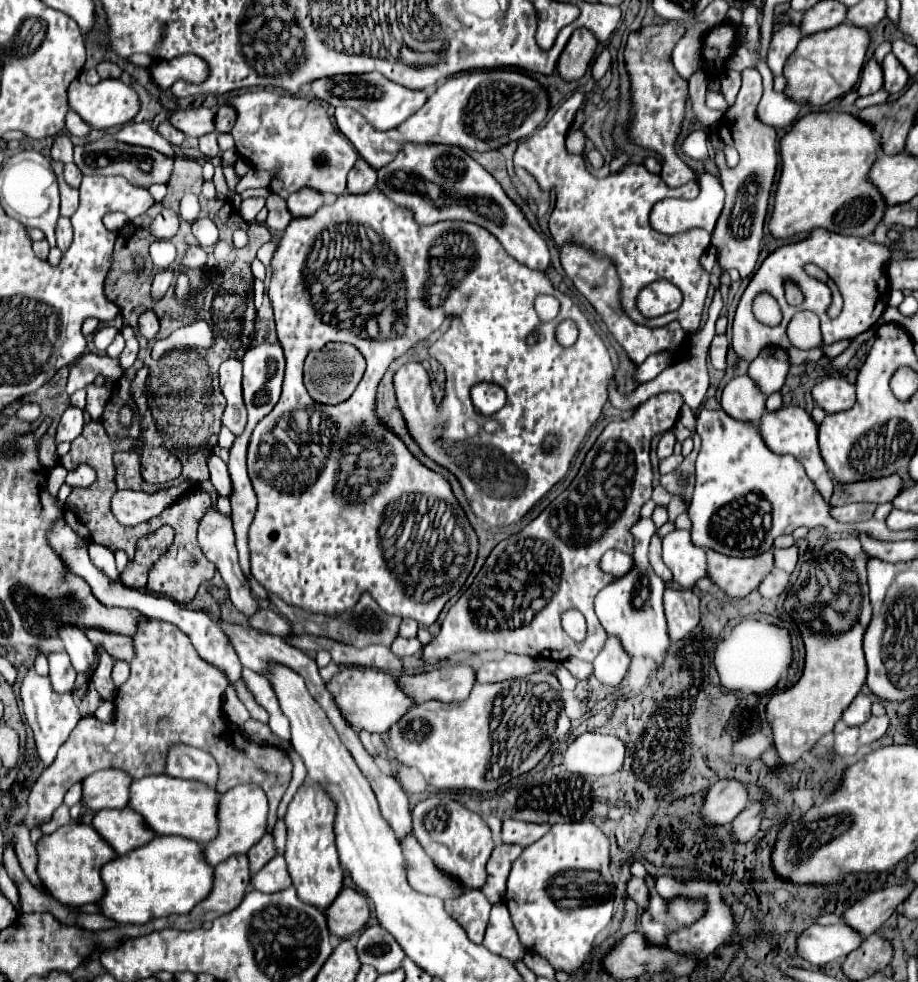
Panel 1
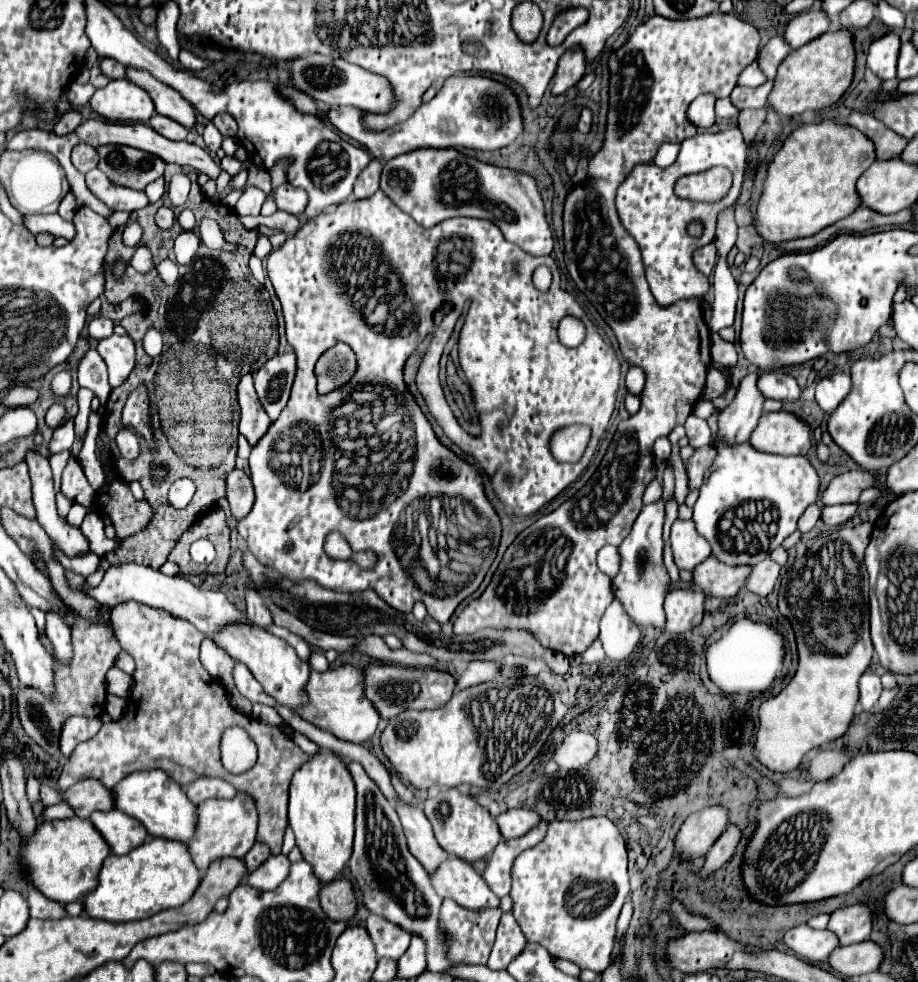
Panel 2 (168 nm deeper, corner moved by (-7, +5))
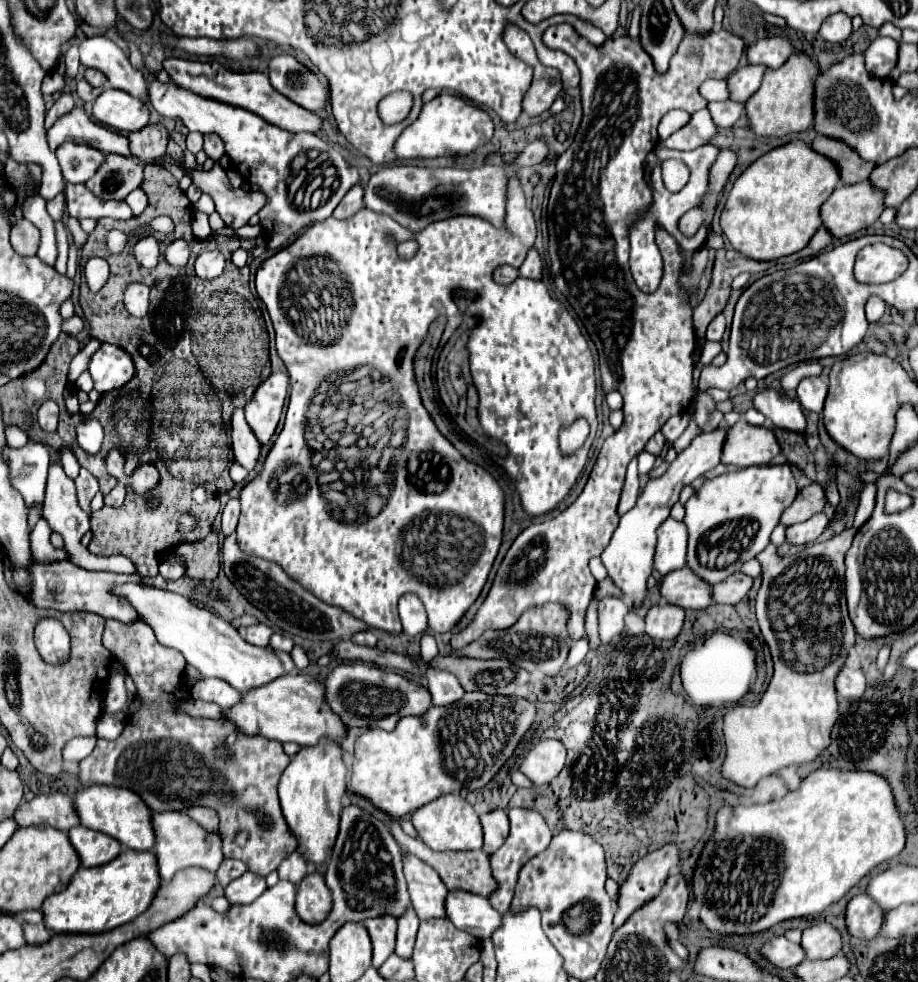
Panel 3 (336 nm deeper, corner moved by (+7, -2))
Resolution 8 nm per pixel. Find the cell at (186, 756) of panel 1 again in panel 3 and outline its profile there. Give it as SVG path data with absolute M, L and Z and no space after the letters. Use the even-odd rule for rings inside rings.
M190 807L190 809L186 809L186 815L196 819L196 823L200 823L200 827L204 827L204 831L208 831L208 833L218 831L218 815L214 809Z

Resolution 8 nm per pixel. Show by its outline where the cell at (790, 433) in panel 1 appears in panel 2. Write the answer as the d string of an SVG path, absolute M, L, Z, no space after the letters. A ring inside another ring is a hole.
M768 412L762 414L756 430L750 436L750 442L760 452L806 456L812 448L812 430L792 412Z

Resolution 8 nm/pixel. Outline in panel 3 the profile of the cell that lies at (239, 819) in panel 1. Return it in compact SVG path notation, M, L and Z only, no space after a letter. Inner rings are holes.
M152 811L152 829L156 831L156 859L158 859L158 873L162 883L168 883L174 873L188 869L188 867L200 867L210 873L214 873L224 855L220 849L220 837L216 833L206 833L196 821L192 821L186 813L180 811Z

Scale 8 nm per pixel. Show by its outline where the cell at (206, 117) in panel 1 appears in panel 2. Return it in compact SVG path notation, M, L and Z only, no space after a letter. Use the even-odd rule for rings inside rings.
M128 68L126 78L130 82L134 82L136 86L144 88L150 94L150 98L156 104L156 112L158 114L176 120L178 124L182 124L188 130L196 128L196 112L194 112L194 106L188 104L188 100L182 100L182 96L178 92L174 92L174 88L162 84L160 80L156 80L152 74L148 74L144 70Z

